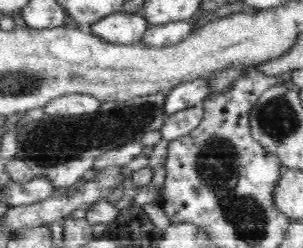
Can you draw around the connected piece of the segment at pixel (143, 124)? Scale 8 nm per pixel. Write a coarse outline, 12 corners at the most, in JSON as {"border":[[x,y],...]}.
{"border":[[166,94],[30,121],[16,158],[55,188],[160,130]]}

